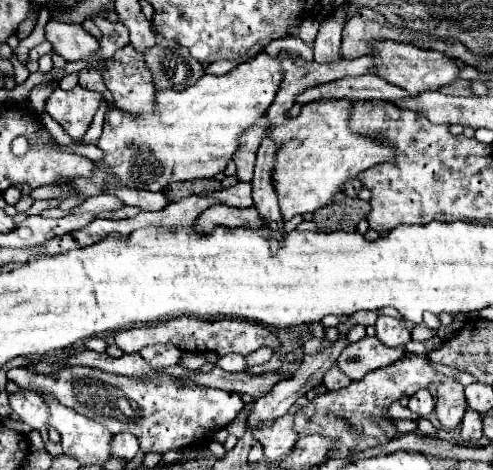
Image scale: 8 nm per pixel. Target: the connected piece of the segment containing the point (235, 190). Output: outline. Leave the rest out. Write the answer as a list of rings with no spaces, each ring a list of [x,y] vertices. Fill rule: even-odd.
[[[238,182],[236,186],[230,186],[230,188],[224,188],[212,196],[216,196],[218,200],[226,202],[228,206],[252,206],[254,200],[252,200],[252,186],[246,184],[246,182]]]

